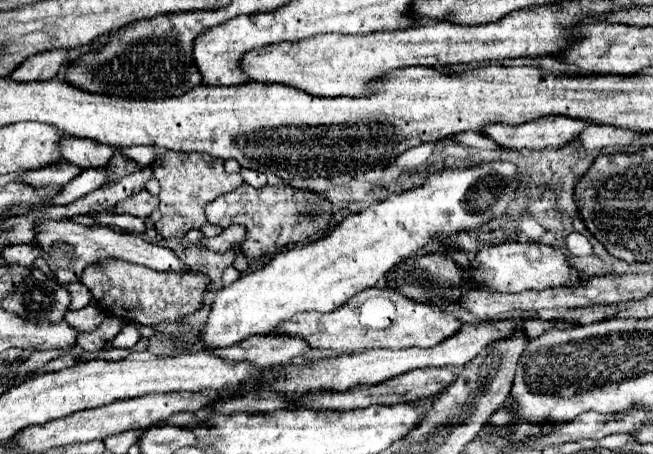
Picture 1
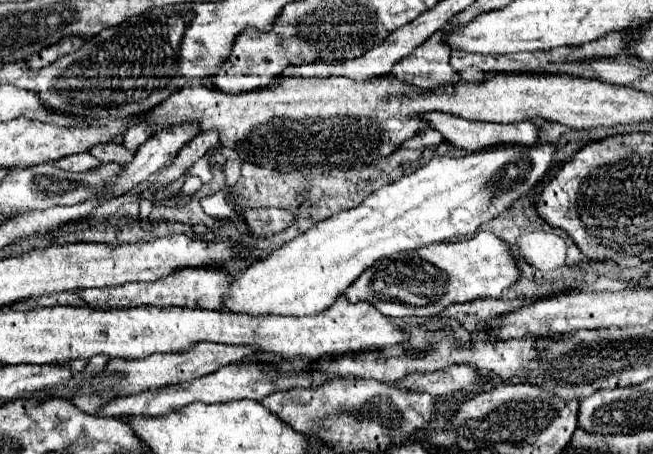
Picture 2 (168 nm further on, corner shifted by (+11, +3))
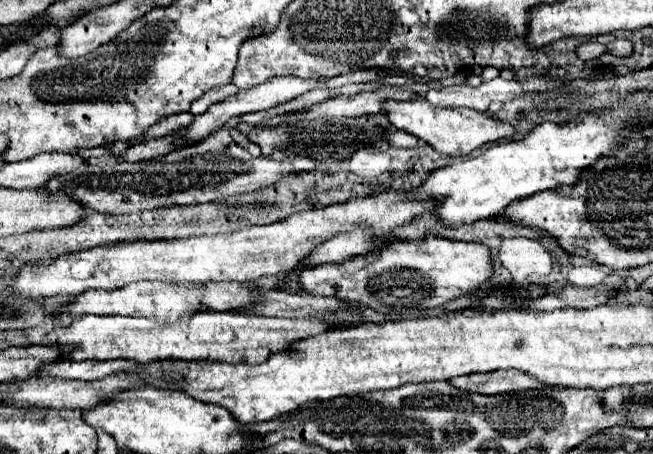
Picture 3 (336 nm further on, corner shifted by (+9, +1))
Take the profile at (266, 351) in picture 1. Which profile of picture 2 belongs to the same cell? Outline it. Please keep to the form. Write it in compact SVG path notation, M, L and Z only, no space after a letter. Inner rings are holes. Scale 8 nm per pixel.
M199 341L195 343L191 349L187 351L179 351L179 353L153 353L149 357L143 359L121 359L121 357L113 357L105 369L109 371L121 371L127 373L127 379L121 381L121 385L117 389L113 389L113 395L133 395L139 391L147 391L153 387L165 387L171 383L181 383L181 381L189 381L189 379L197 379L197 377L205 377L209 373L215 373L217 369L243 361L251 355L259 355L261 351L249 345L221 345L221 343L209 343L209 341Z

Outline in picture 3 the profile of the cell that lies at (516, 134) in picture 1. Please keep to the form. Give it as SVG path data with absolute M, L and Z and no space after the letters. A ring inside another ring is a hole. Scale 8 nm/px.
M423 99L387 101L383 105L383 111L393 127L403 129L403 131L423 139L433 149L437 149L439 153L447 153L447 155L467 155L485 143L491 143L491 141L497 141L503 137L511 137L515 133L515 127L511 127L509 123L501 123L501 121L489 117L487 113L479 113L479 111L465 109L465 107L463 109L435 107Z

